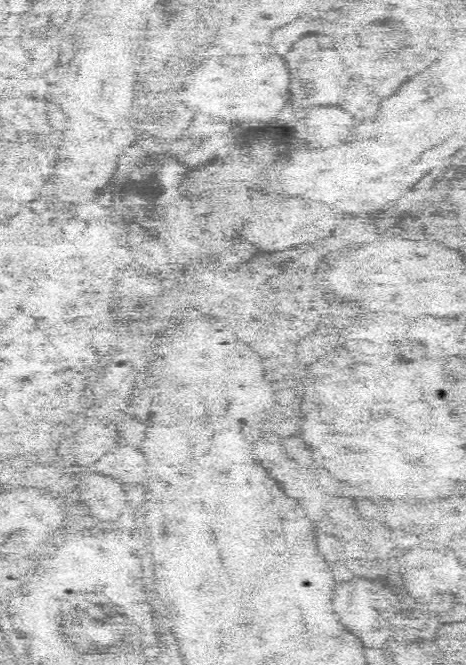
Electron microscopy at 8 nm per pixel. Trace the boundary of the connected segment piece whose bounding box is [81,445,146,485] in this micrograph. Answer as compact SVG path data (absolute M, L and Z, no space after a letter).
M121 446L116 452L110 453L102 462L95 464L91 469L85 470L81 476L102 476L126 482L144 484L146 476L140 478L142 470L146 470L146 458L140 448L134 446Z

